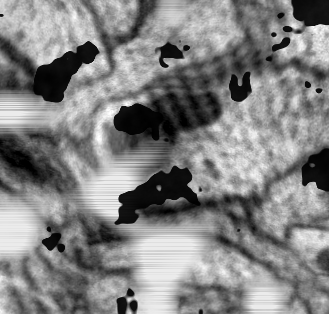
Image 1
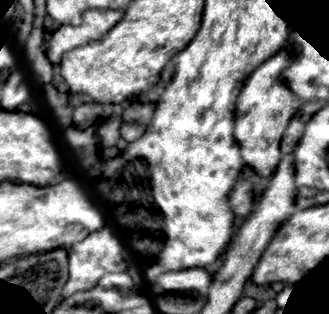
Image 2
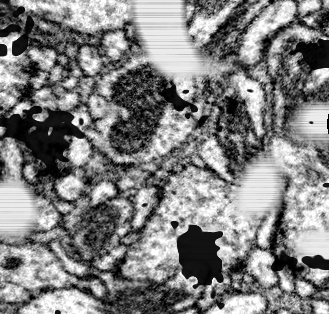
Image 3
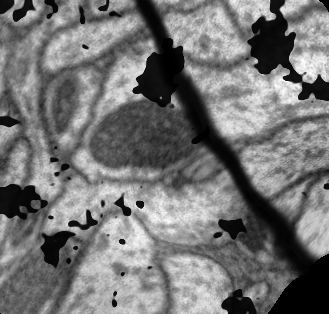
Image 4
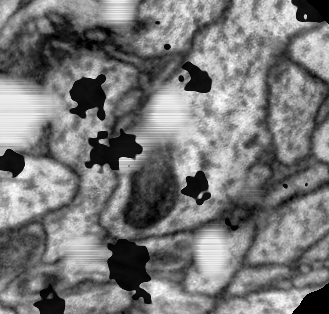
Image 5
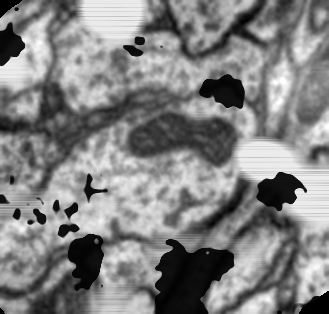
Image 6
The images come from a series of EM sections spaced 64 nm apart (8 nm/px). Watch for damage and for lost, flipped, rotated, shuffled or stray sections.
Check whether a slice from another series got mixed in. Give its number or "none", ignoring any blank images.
3

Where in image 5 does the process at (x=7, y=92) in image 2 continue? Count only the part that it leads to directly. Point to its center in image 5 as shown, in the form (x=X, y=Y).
(x=81, y=3)

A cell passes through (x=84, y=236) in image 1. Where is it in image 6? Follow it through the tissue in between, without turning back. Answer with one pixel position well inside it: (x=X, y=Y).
(x=323, y=157)

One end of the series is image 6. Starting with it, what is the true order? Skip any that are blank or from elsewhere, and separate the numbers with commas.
6, 1, 5, 4, 2

